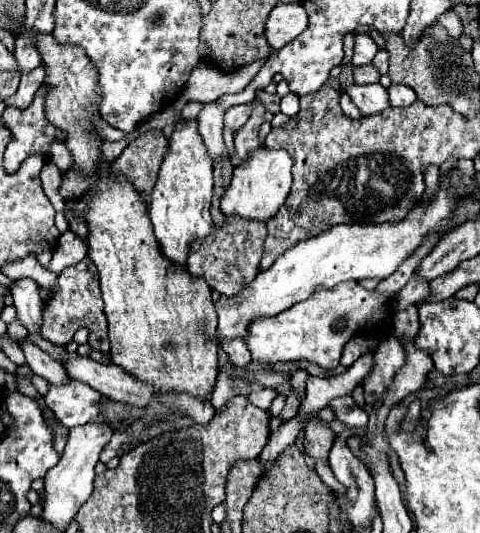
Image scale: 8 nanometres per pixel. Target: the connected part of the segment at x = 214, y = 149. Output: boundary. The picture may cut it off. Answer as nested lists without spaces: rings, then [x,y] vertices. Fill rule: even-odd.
[[[218,101],[204,103],[200,115],[198,115],[198,131],[208,147],[208,153],[212,159],[228,153],[224,139],[222,139],[222,119],[226,109]]]

